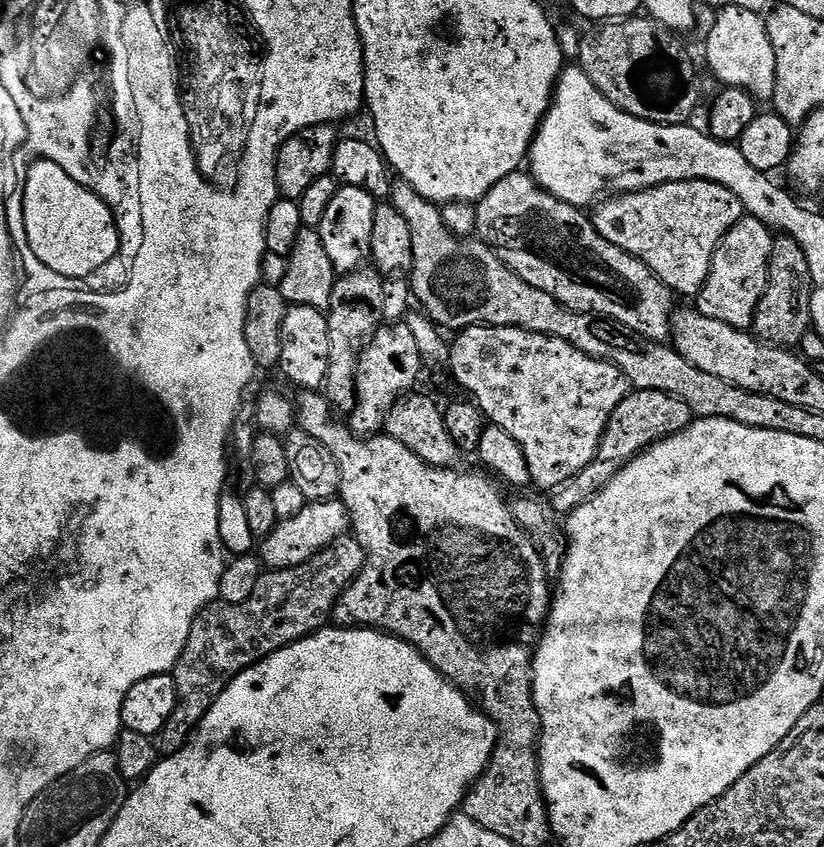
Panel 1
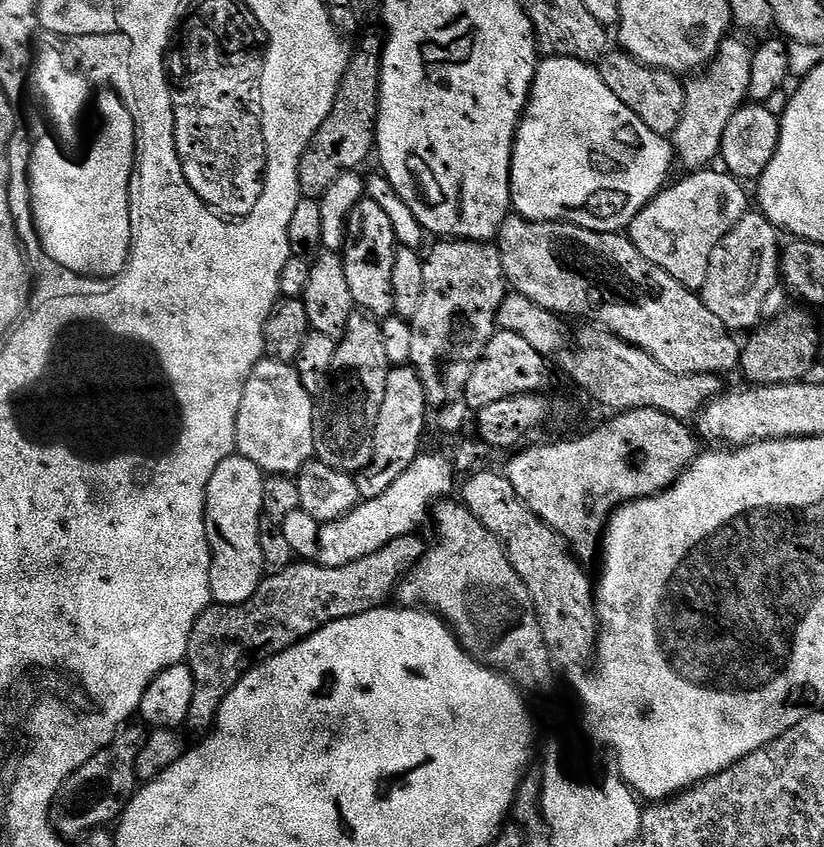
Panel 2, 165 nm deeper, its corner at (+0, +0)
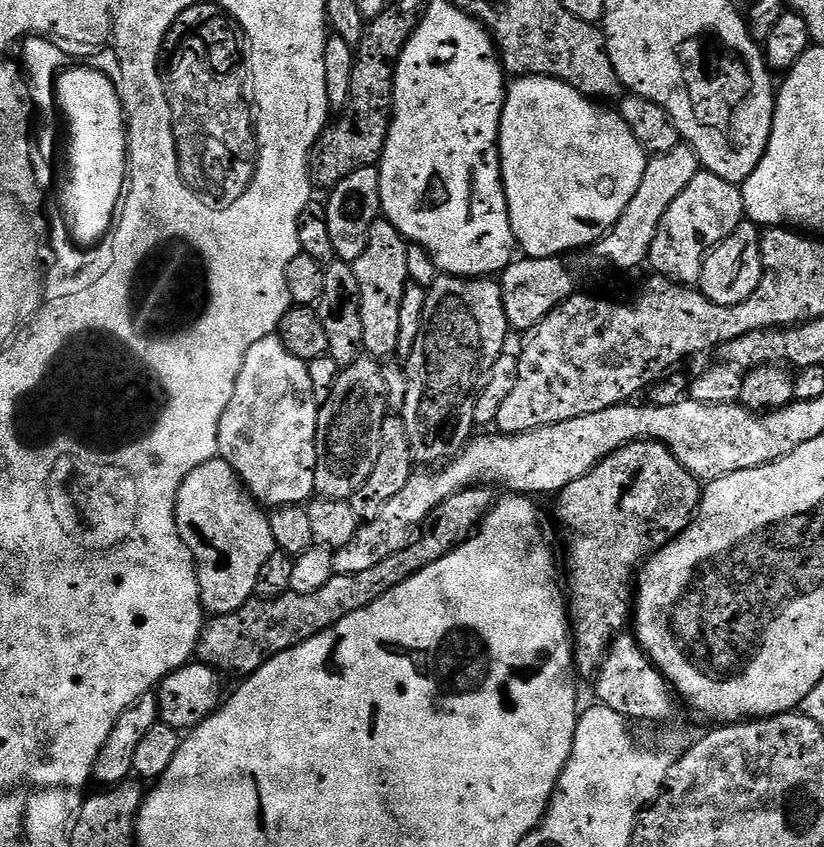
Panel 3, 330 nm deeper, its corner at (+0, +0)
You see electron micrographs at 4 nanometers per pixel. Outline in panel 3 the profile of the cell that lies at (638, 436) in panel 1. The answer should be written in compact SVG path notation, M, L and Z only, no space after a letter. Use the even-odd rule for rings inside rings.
M635 440L614 450L602 458L594 470L555 493L556 520L564 527L564 536L568 539L566 603L574 668L579 675L581 672L588 678L595 677L612 641L625 631L624 623L627 620L629 623L630 609L634 604L630 585L638 569L649 556L666 547L692 523L701 495L701 481L691 476L669 448L657 440Z

